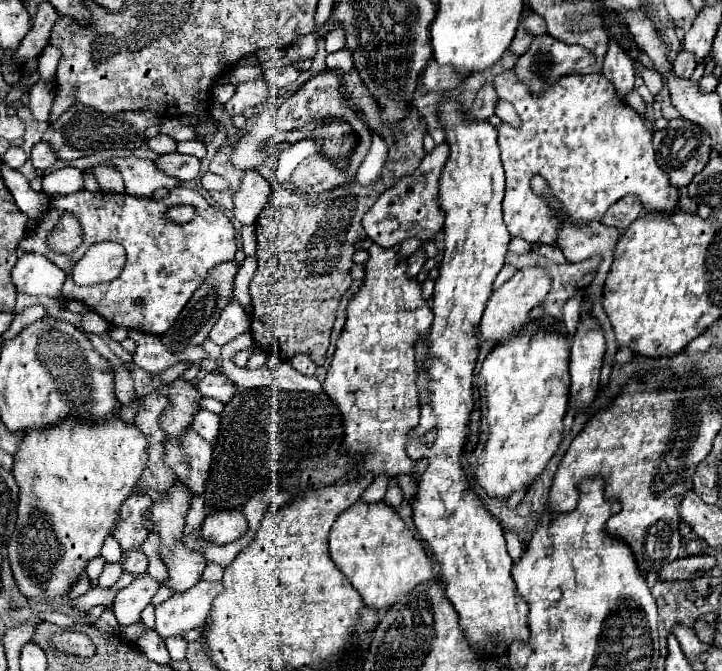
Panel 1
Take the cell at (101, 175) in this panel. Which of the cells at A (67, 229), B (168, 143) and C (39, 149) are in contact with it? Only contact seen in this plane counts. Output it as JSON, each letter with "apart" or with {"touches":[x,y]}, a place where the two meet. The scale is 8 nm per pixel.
{"A":"apart","B":"apart","C":"apart"}

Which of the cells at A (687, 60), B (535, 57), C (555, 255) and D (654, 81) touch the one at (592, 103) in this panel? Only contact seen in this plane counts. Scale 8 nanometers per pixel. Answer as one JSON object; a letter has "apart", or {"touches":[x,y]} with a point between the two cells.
{"A":"apart","B":{"touches":[545,87]},"C":{"touches":[544,243]},"D":"apart"}

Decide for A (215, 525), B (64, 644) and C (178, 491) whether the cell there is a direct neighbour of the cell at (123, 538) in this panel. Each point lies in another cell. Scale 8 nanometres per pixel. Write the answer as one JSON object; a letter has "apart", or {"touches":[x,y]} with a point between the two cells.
{"A":"apart","B":"apart","C":{"touches":[145,518]}}

